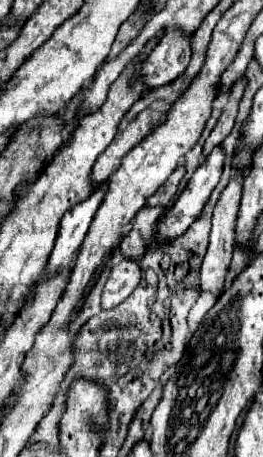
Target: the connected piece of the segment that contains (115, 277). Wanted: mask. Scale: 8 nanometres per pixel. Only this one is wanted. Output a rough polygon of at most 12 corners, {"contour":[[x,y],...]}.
{"contour":[[130,259],[114,265],[102,309],[114,309],[138,287],[142,271]]}

